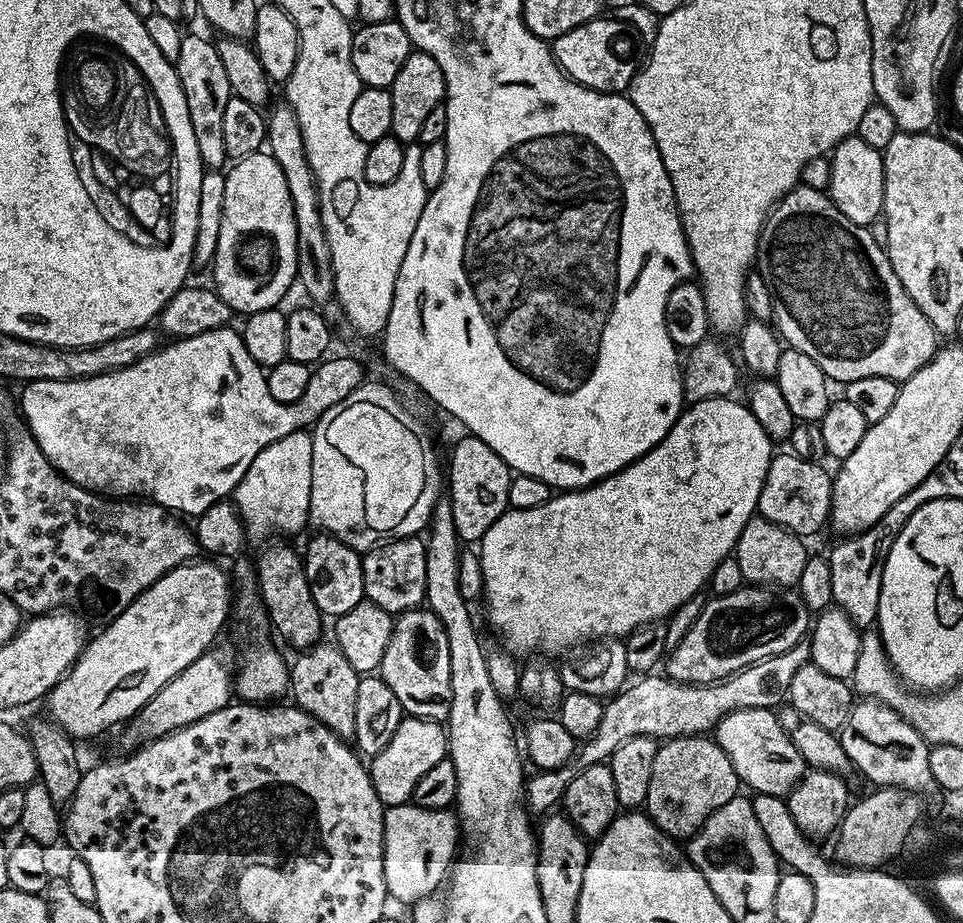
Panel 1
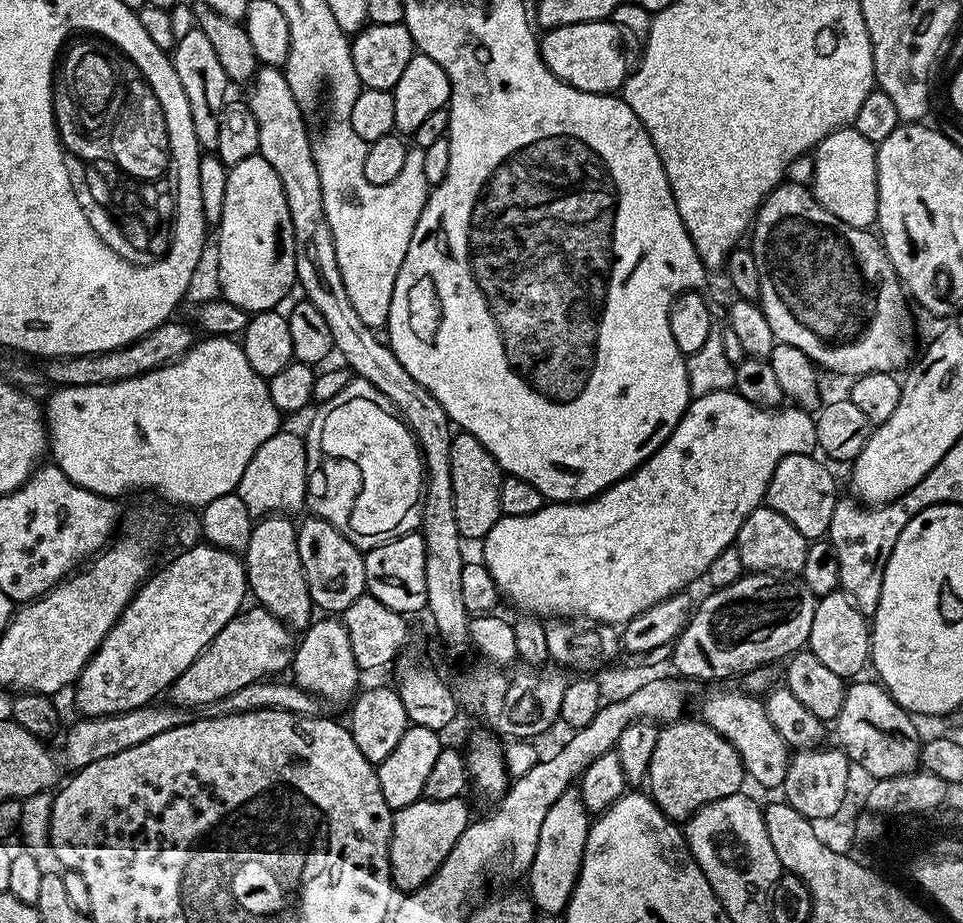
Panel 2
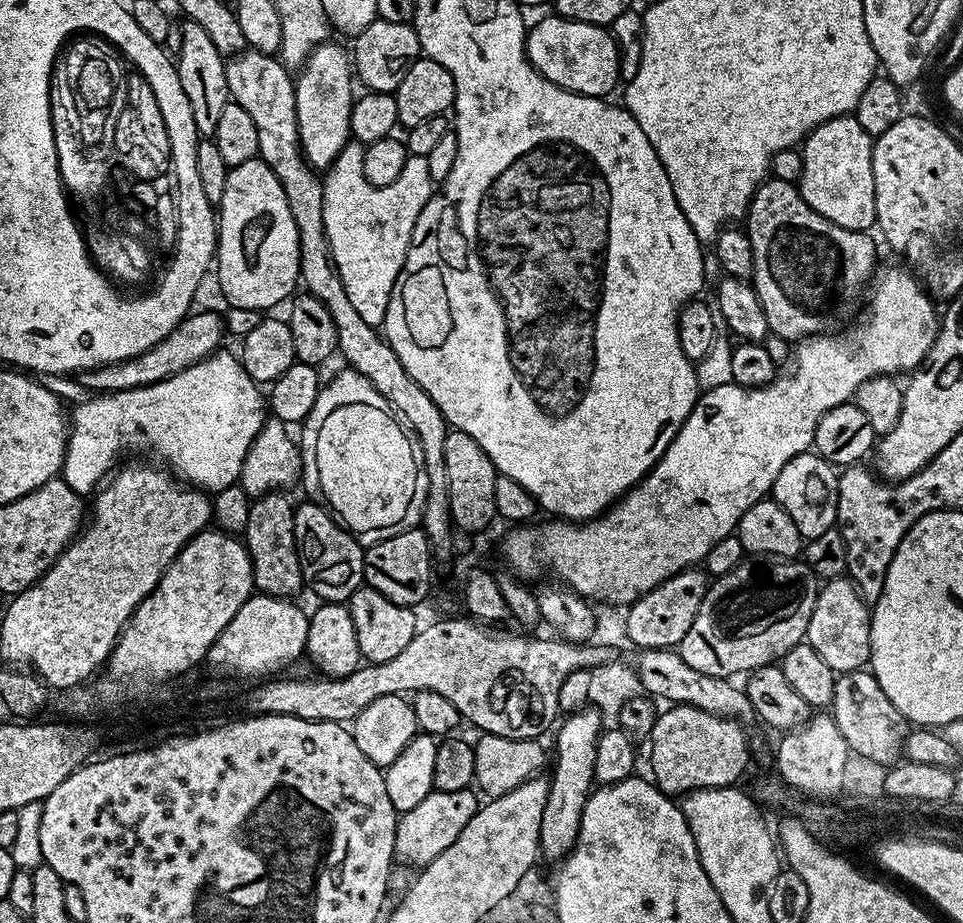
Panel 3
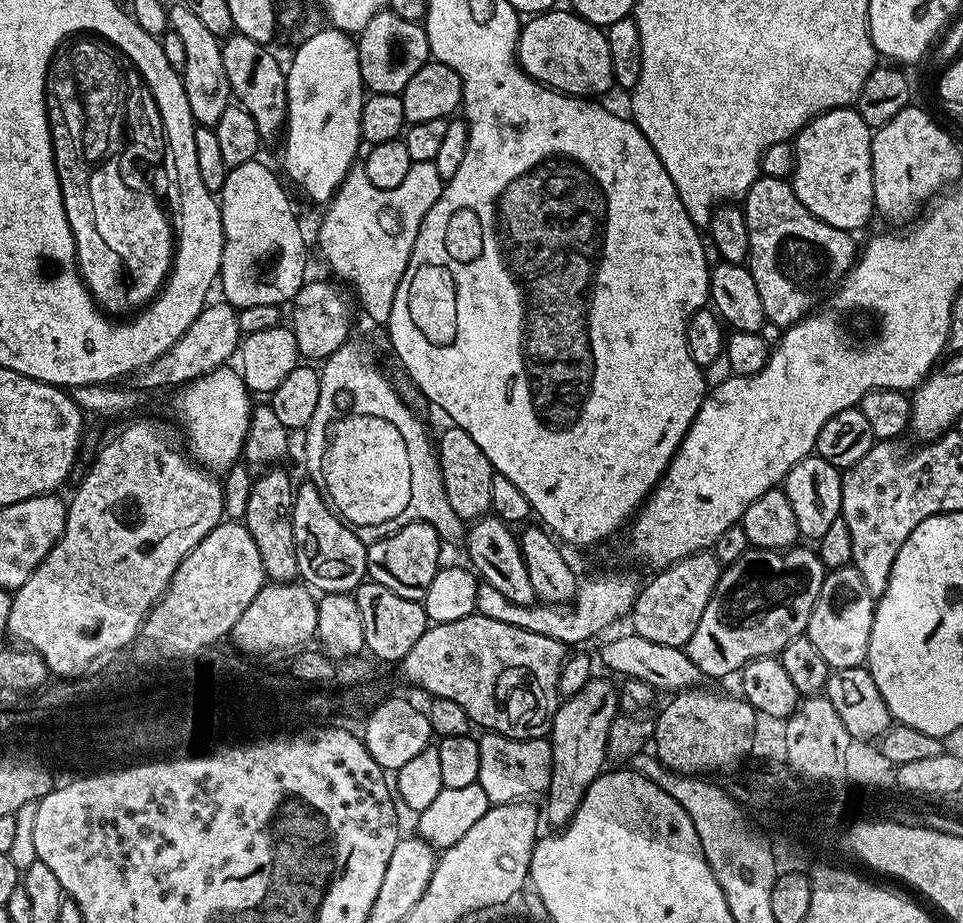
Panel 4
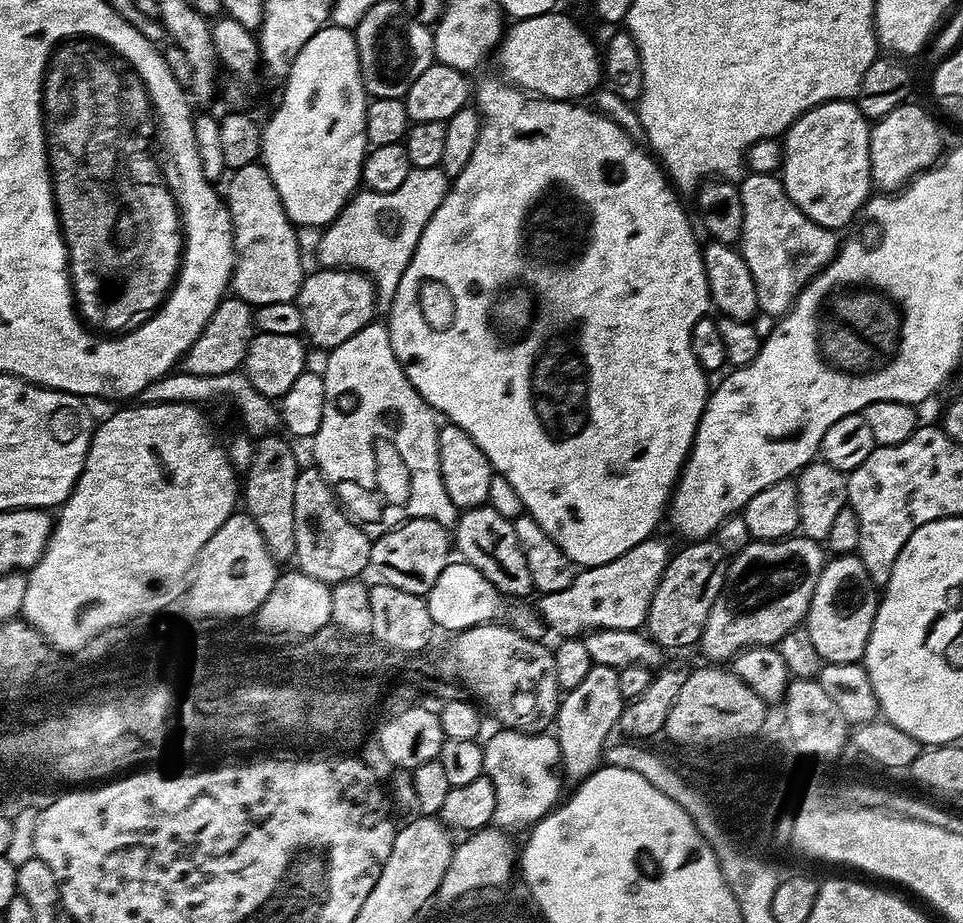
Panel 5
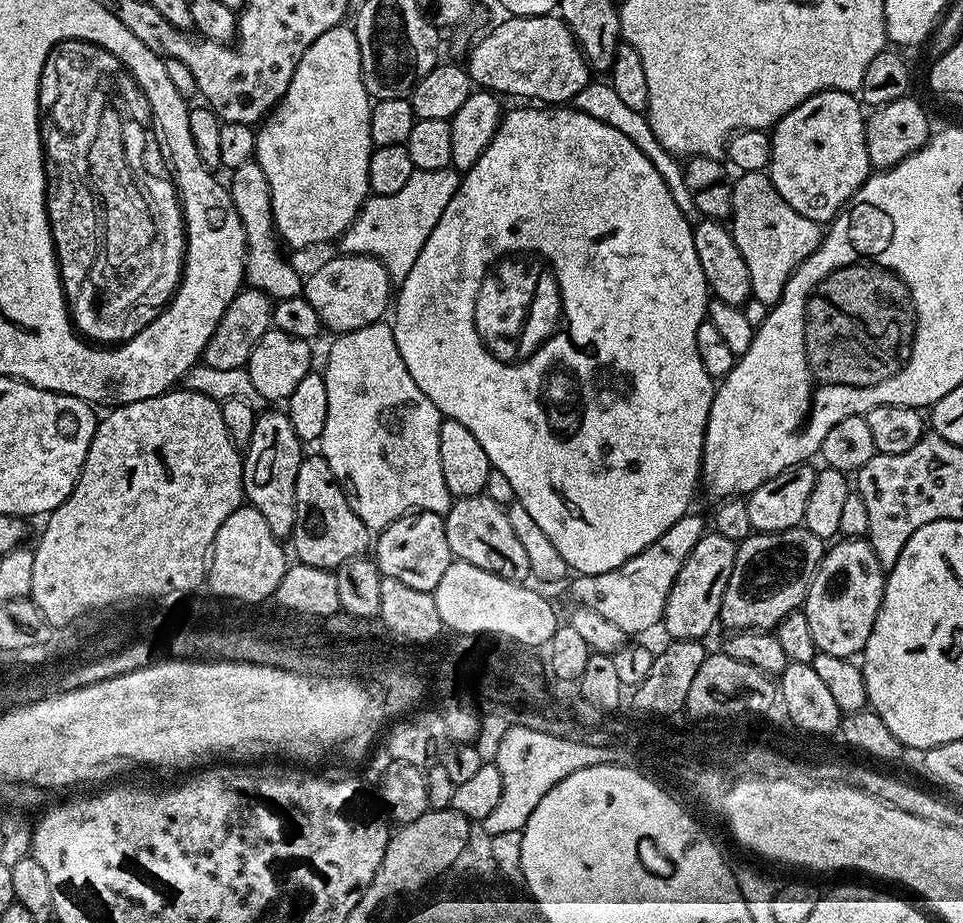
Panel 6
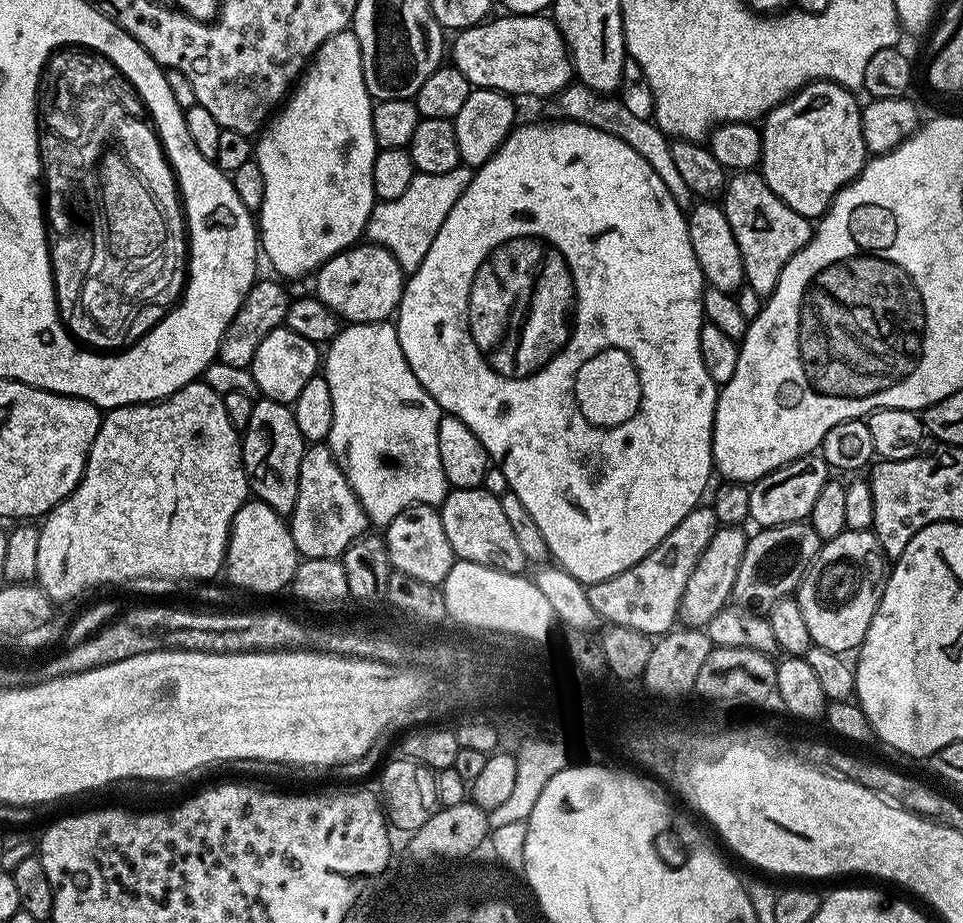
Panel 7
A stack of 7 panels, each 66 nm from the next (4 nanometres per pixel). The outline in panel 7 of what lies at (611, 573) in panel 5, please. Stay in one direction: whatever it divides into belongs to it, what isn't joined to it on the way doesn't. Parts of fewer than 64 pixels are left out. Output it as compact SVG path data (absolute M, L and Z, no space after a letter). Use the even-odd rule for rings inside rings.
M698 506L642 562L606 578L588 588L588 597L594 606L597 617L609 625L622 625L627 628L645 632L650 638L659 638L665 632L671 632L678 624L680 599L686 582L698 562L698 558L710 546L717 530L716 515L710 506Z

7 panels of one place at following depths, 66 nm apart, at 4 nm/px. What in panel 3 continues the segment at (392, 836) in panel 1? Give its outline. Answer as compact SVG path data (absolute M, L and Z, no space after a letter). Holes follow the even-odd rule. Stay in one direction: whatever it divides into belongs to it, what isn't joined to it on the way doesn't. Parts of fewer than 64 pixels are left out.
M467 788L453 792L433 790L429 796L422 798L422 802L418 802L418 806L414 806L414 810L403 813L396 822L395 859L413 864L413 869L416 870L434 862L434 858L438 858L438 854L442 854L442 850L446 850L446 846L450 846L450 842L458 838L458 834L462 834L466 822L474 818L478 807L474 793L476 792Z

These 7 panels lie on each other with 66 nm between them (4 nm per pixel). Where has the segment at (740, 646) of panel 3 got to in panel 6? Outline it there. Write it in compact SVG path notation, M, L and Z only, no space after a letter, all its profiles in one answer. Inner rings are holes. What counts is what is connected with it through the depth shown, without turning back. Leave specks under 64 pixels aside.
M803 526L791 528L790 530L782 530L781 532L756 532L746 539L739 541L736 549L736 557L734 558L734 570L730 574L730 582L726 582L726 594L722 594L722 606L720 607L719 623L725 624L728 630L772 630L775 629L778 622L782 622L782 618L786 618L786 614L797 611L803 605L804 600L808 597L808 587L812 581L812 576L819 566L821 558L824 557L826 551L825 541L818 538L818 534L810 534L810 530Z

